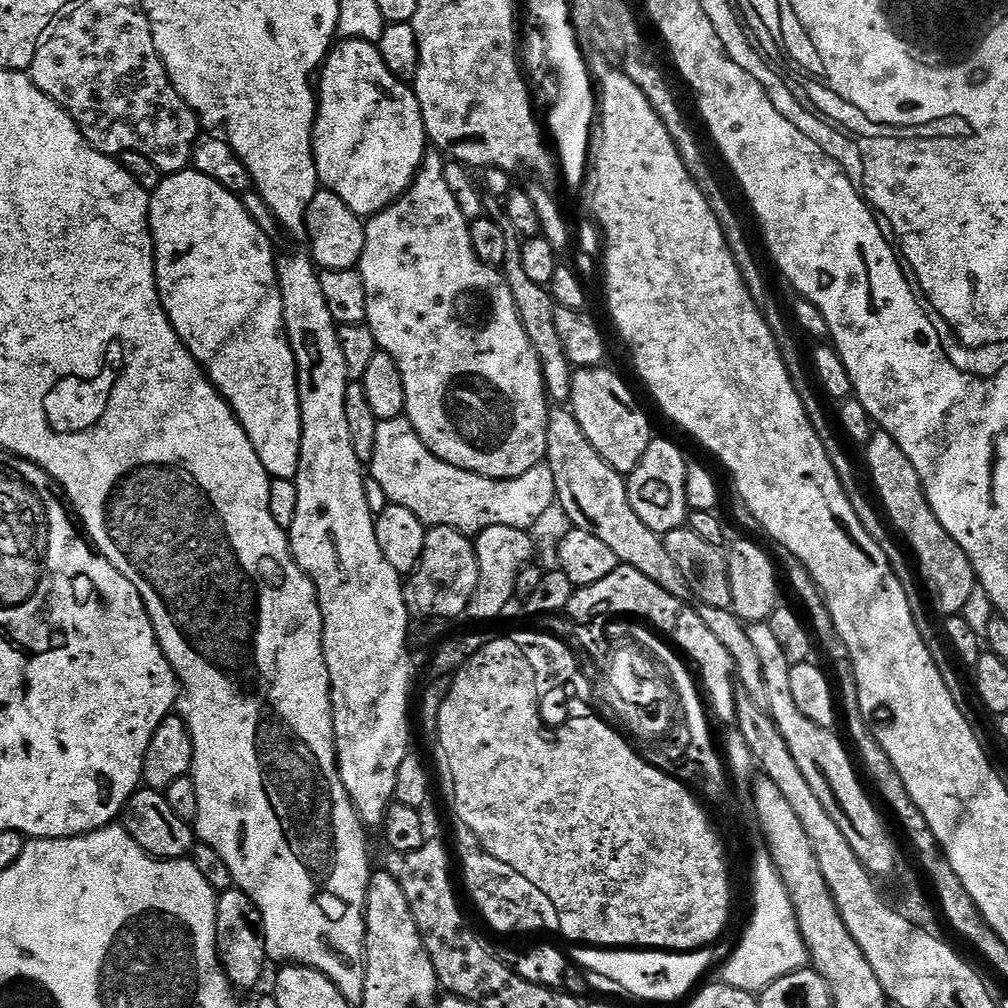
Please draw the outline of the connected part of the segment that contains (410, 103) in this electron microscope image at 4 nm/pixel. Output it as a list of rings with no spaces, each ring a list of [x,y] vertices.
[[[341,39],[324,57],[319,76],[316,125],[312,131],[318,178],[356,216],[377,216],[410,187],[429,147],[418,98],[388,69],[379,47],[365,40]]]

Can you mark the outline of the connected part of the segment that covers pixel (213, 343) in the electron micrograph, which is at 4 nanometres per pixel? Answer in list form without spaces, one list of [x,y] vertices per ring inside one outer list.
[[[195,170],[173,172],[165,175],[160,184],[151,193],[148,201],[148,225],[152,227],[152,245],[156,251],[156,285],[162,306],[168,315],[168,322],[174,326],[176,338],[184,343],[184,349],[190,350],[193,361],[206,373],[211,387],[223,396],[232,408],[232,415],[241,428],[246,430],[248,443],[254,446],[256,458],[268,471],[269,477],[295,481],[300,461],[300,443],[302,442],[302,418],[300,417],[300,379],[296,373],[296,355],[292,343],[288,341],[288,331],[284,328],[284,299],[280,293],[280,283],[276,273],[277,253],[272,253],[269,233],[256,223],[244,209],[243,199],[237,193],[226,190],[214,178]]]

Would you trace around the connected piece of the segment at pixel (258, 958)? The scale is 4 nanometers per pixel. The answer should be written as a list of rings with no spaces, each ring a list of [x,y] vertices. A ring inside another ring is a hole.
[[[241,888],[221,891],[216,898],[216,949],[233,989],[252,988],[264,972],[268,951],[264,941],[264,923],[258,906]]]

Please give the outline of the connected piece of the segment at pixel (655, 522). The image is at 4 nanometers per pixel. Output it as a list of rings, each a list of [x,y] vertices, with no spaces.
[[[653,438],[646,454],[642,454],[642,462],[633,472],[627,473],[626,483],[630,506],[638,518],[648,529],[657,534],[663,534],[675,528],[685,527],[690,515],[688,499],[686,498],[686,474],[689,461],[684,460],[680,448],[668,440]]]

